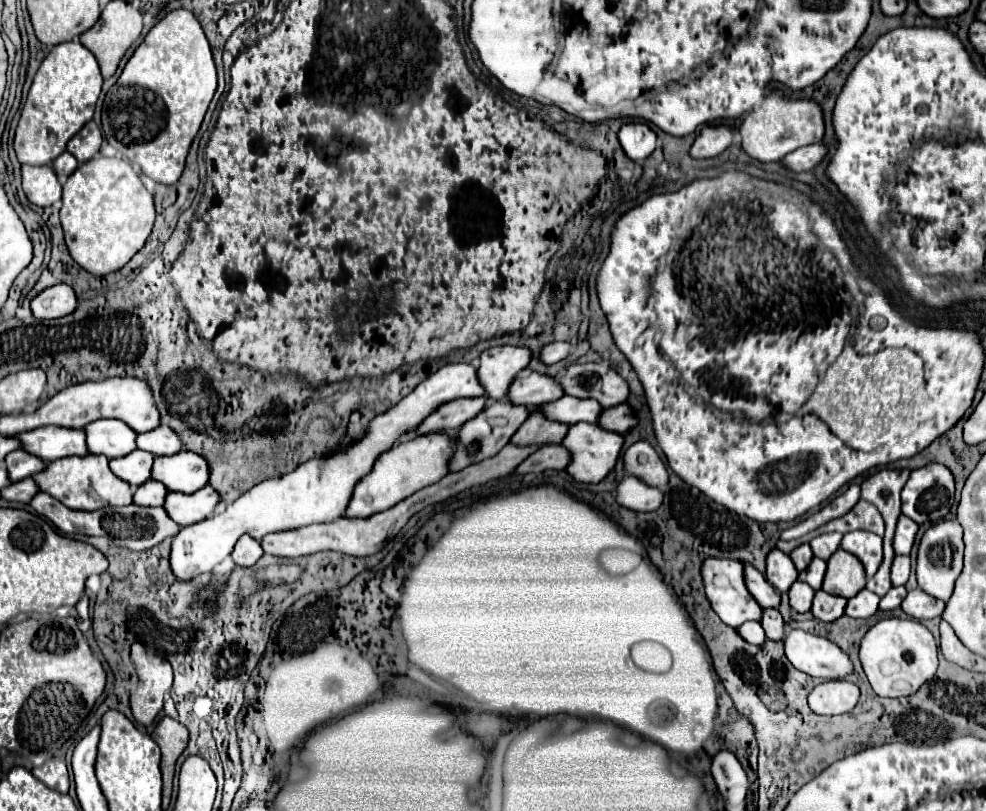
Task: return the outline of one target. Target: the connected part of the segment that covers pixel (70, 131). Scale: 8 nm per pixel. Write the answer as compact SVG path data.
M80 41L56 45L34 75L16 127L14 151L18 161L26 165L44 165L64 153L66 143L92 119L100 89L102 75L96 57L84 45Z

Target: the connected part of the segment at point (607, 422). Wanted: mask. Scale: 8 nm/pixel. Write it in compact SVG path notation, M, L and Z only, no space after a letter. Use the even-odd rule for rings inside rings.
M626 403L604 409L598 419L598 427L614 431L614 433L626 433L634 423L636 423L636 419L632 415L632 409Z

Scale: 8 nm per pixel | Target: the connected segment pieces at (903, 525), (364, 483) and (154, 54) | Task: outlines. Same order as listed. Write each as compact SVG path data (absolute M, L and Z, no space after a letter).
M900 515L896 535L894 535L894 553L896 555L910 555L916 533L918 533L918 525L912 519L908 519L906 515Z
M448 433L422 435L416 439L398 443L386 453L380 453L372 465L372 471L356 483L348 509L342 517L346 519L372 517L372 513L380 513L396 505L404 497L416 493L416 489L422 489L424 485L432 485L440 481L448 473L446 463L450 455L452 455L452 437Z
M186 9L170 11L148 31L108 91L106 109L102 109L102 133L116 151L138 163L144 175L156 183L172 185L184 171L188 149L214 91L216 67L200 23Z

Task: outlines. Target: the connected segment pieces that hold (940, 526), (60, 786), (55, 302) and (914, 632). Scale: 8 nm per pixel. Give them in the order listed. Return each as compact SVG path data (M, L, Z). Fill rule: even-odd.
M940 521L934 523L922 537L920 549L918 549L918 565L916 565L916 577L918 577L918 587L926 591L928 595L942 599L944 603L952 597L954 583L958 575L962 573L962 553L964 553L964 543L962 543L962 527L958 521Z
M48 759L44 765L32 769L34 777L58 793L68 793L68 769L64 759Z
M54 285L32 299L32 315L36 319L58 319L76 309L76 295L68 285Z
M882 619L868 629L858 651L864 673L880 697L906 697L930 681L938 667L936 641L916 619Z

